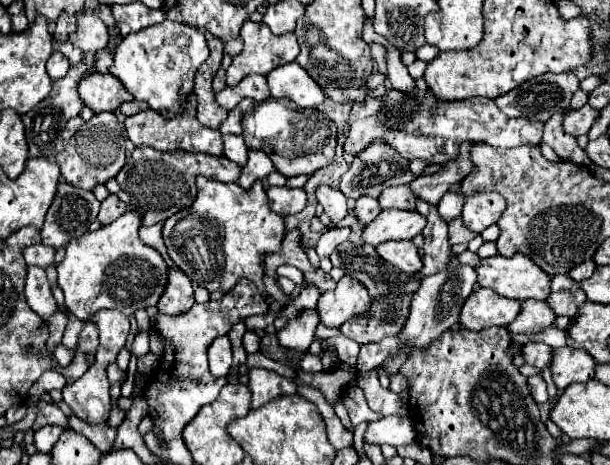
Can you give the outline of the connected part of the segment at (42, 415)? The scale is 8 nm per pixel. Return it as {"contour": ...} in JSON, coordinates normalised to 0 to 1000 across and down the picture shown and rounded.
{"contour":[[[67,858],[61,867],[61,897],[57,897],[57,910],[54,910],[51,923],[61,927],[61,923],[67,923],[70,914],[80,914],[80,910],[90,910],[97,918],[110,918],[110,897],[97,884],[97,875]]]}

